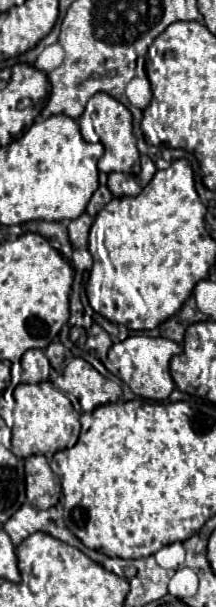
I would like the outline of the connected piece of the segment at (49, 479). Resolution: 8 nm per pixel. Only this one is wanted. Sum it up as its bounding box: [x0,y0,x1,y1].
[25,455,61,509]

